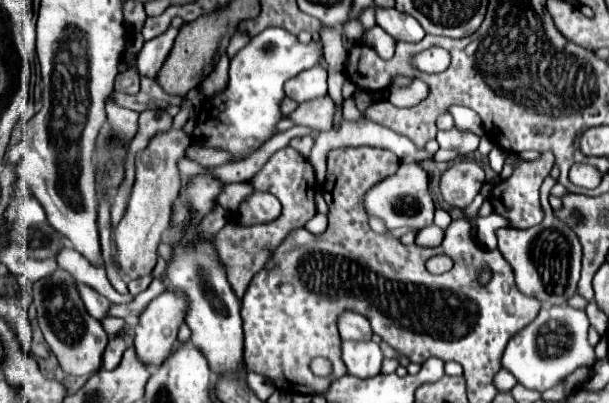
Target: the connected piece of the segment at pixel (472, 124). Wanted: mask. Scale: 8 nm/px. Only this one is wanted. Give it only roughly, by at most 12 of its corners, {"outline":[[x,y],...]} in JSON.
{"outline":[[450,107],[460,131],[484,135],[480,117],[466,107]]}

